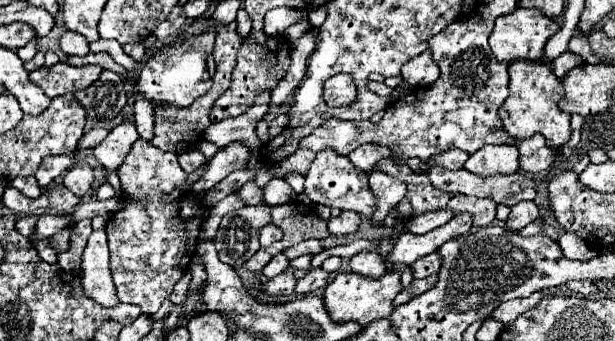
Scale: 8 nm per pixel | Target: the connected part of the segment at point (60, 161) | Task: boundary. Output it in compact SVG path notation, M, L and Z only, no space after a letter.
M68 154L68 156L48 156L38 172L36 172L36 180L38 180L38 186L40 188L46 188L54 178L62 176L64 172L68 172L72 166L76 164L76 156L74 154Z

